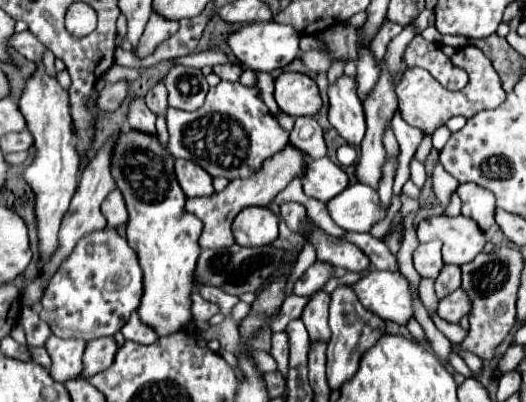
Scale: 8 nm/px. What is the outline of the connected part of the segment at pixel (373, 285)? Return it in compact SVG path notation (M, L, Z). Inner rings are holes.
M372 270L352 288L358 294L362 306L378 314L382 320L406 326L414 316L414 294L410 290L410 282L400 272Z

